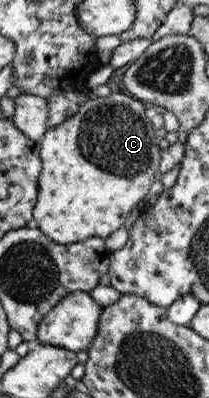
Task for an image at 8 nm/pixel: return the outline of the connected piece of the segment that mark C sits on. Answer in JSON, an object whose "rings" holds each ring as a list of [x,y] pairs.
{"rings":[[[124,93],[90,96],[65,122],[39,140],[42,169],[33,219],[49,240],[71,244],[93,236],[107,238],[123,226],[129,212],[155,182],[159,138],[139,99]]]}

